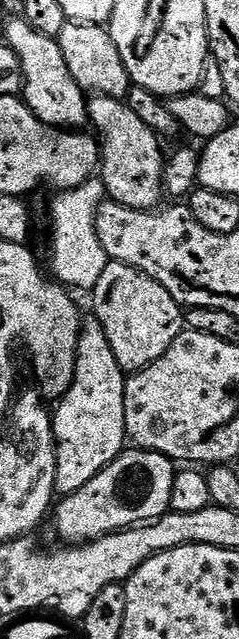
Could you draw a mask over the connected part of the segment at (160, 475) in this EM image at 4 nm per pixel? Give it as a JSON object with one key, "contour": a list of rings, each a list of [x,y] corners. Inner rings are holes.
{"contour":[[[140,448],[121,453],[111,464],[107,464],[107,468],[103,468],[103,472],[99,472],[99,476],[95,476],[95,480],[83,484],[79,492],[64,495],[56,503],[51,522],[53,518],[53,526],[62,538],[60,541],[65,544],[93,542],[117,530],[127,530],[131,526],[162,518],[170,513],[174,473],[173,459],[162,454]]]}

